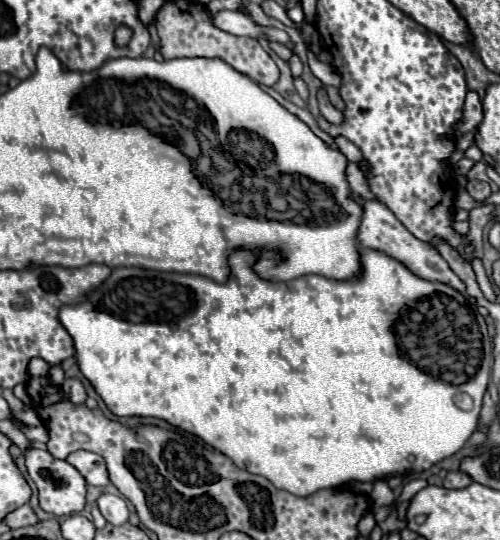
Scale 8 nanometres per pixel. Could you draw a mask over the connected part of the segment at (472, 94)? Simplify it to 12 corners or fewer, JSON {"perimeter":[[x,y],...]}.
{"perimeter":[[475,90],[467,92],[463,120],[457,138],[477,128],[483,120],[483,106]]}

